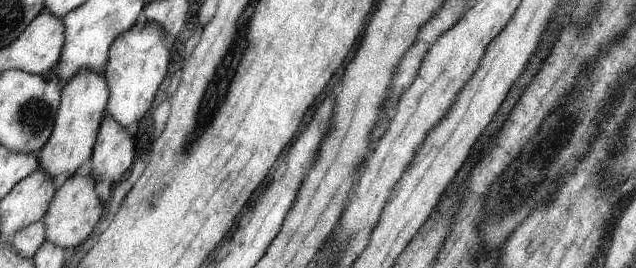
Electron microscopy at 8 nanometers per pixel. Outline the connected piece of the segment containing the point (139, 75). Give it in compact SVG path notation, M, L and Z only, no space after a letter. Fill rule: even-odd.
M135 23L128 31L122 32L111 46L104 72L111 92L105 117L112 116L124 127L139 122L149 110L159 84L167 76L169 60L171 50L165 44L165 31L157 23Z

